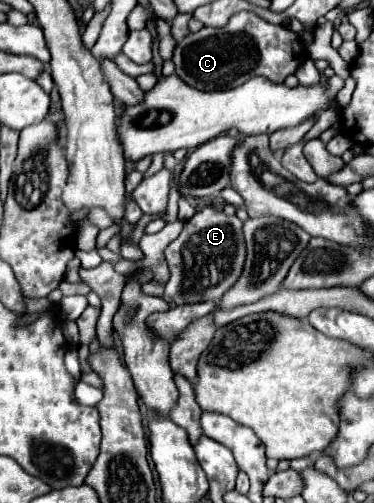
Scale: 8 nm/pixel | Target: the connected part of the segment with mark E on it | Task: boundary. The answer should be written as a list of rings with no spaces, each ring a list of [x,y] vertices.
[[[204,207],[192,219],[184,223],[182,233],[166,247],[166,261],[170,267],[170,281],[166,283],[164,297],[176,305],[198,303],[214,299],[218,303],[220,295],[236,283],[244,267],[244,235],[242,221],[234,215],[228,217],[214,207]]]

